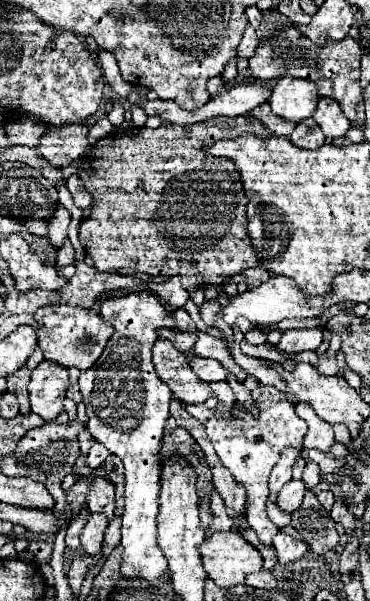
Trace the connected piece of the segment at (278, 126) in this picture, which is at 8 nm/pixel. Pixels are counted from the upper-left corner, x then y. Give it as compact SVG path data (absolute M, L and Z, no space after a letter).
M268 104L258 106L254 112L250 112L250 116L258 118L276 136L290 136L290 132L296 128L296 122L290 122L290 120L284 120L280 116L274 116L274 112L270 112Z

